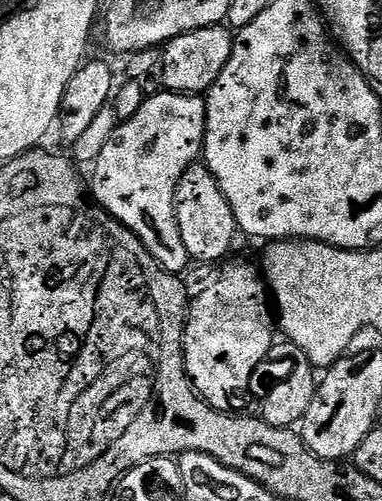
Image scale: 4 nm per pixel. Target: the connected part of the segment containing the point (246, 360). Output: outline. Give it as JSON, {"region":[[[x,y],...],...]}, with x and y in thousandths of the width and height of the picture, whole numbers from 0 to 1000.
{"region":[[[594,523],[581,543],[521,585],[500,595],[487,623],[487,657],[476,673],[476,699],[487,713],[487,750],[497,766],[545,810],[592,828],[631,830],[654,812],[654,762],[675,731],[707,709],[723,669],[723,637],[702,603],[702,575],[681,555],[673,531],[654,525]]]}

